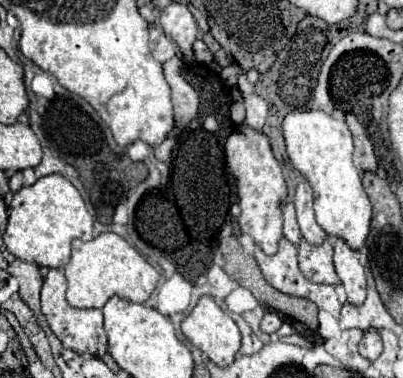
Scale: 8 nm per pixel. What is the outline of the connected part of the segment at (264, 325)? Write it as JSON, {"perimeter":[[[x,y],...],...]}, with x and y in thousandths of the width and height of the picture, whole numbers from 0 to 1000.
{"perimeter":[[[663,825],[658,841],[648,847],[648,873],[663,878],[663,884],[677,884],[677,878],[687,878],[697,868],[697,857],[702,857],[702,847],[692,841],[687,825]]]}

